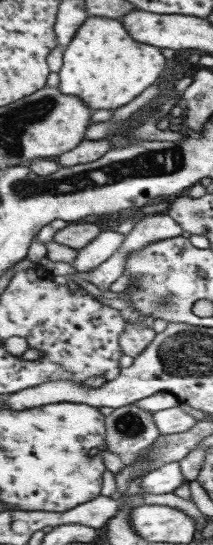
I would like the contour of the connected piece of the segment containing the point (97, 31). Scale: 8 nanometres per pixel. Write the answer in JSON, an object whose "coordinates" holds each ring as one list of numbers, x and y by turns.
{"coordinates":[[92,16,63,49,58,90,66,96,78,96,92,111,116,110,161,78,165,66,166,58,160,48,136,42,120,19]]}

